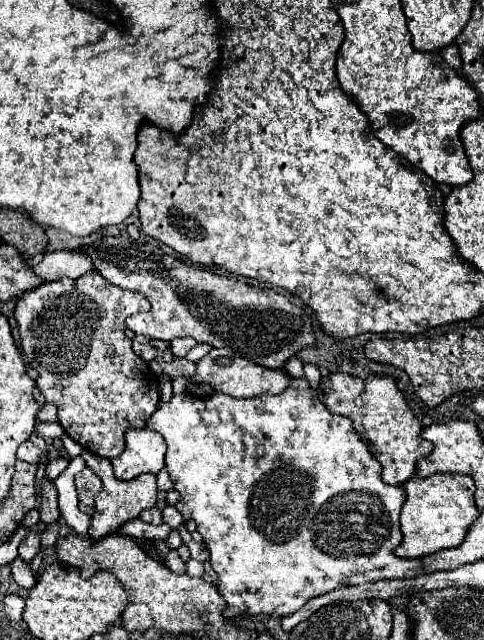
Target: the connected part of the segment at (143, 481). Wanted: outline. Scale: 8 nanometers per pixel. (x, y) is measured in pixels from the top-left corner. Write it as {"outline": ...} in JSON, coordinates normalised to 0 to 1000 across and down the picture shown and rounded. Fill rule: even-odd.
{"outline":[[[178,702],[169,705],[169,714],[178,717],[182,730],[190,736],[198,736],[198,742],[215,755],[215,764],[198,773],[198,802],[202,805],[194,805],[190,817],[186,817],[186,839],[190,842],[207,842],[215,836],[236,833],[264,811],[281,811],[293,795],[310,795],[310,792],[322,789],[322,767],[326,767],[326,761],[322,761],[322,742],[293,739],[289,745],[281,745],[273,752],[248,752],[248,748],[236,745],[231,727],[227,727],[223,717],[215,717],[215,714],[207,714],[207,711],[190,708],[190,705],[178,705]]]}

